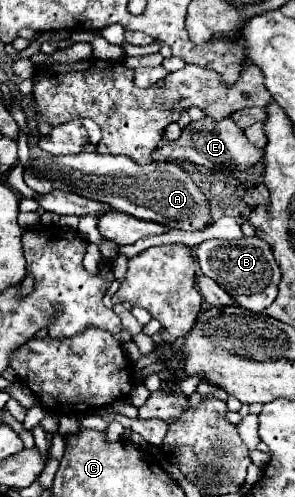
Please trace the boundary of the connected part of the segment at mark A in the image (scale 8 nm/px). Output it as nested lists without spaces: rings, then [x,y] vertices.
[[[82,152],[78,156],[42,156],[26,166],[24,182],[38,194],[68,190],[84,198],[108,204],[116,212],[124,212],[140,220],[166,224],[172,230],[194,232],[210,226],[212,222],[208,196],[174,162],[152,162],[140,166],[126,156],[98,152]]]

